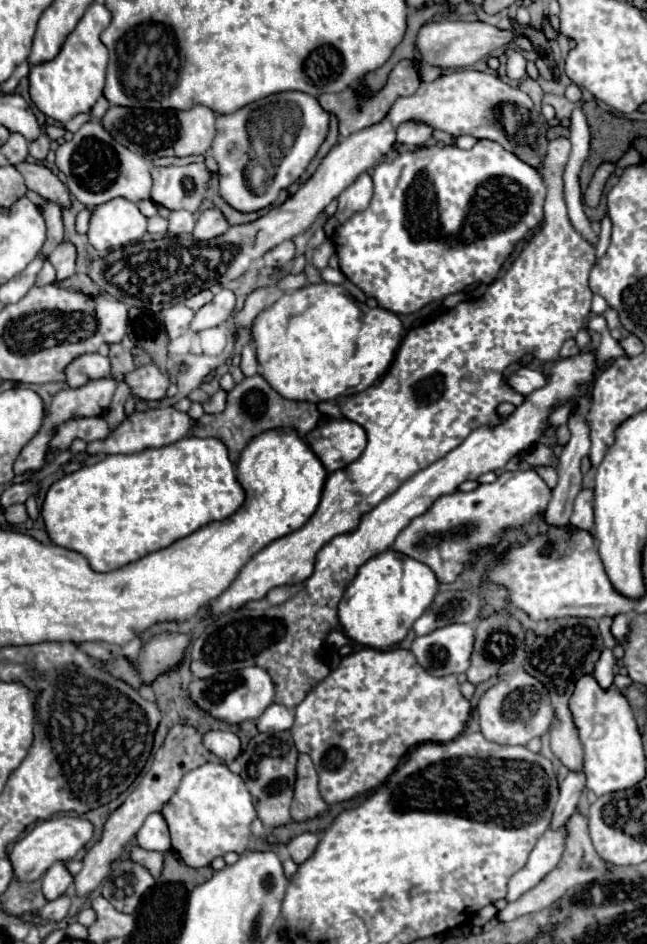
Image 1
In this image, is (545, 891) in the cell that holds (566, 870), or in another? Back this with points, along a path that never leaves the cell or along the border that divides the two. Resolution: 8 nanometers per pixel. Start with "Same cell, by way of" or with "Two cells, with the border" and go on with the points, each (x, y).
Same cell, by way of (554, 881)

